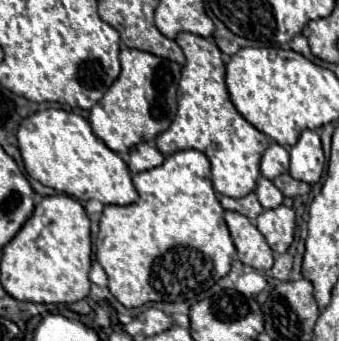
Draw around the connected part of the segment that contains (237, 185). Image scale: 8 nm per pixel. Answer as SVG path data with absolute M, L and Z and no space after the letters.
M179 32L175 42L185 54L185 66L177 88L179 110L171 126L155 138L155 144L163 156L187 148L203 152L211 162L213 188L225 196L243 198L255 190L261 176L259 162L271 140L251 126L231 104L225 86L225 64L217 44L191 32Z

